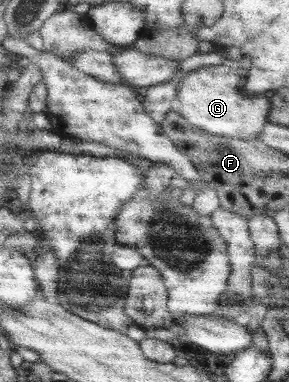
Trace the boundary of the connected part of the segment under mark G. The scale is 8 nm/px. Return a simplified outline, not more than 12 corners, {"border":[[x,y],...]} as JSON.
{"border":[[193,69],[174,108],[210,135],[257,138],[270,100],[247,94],[247,69]]}

